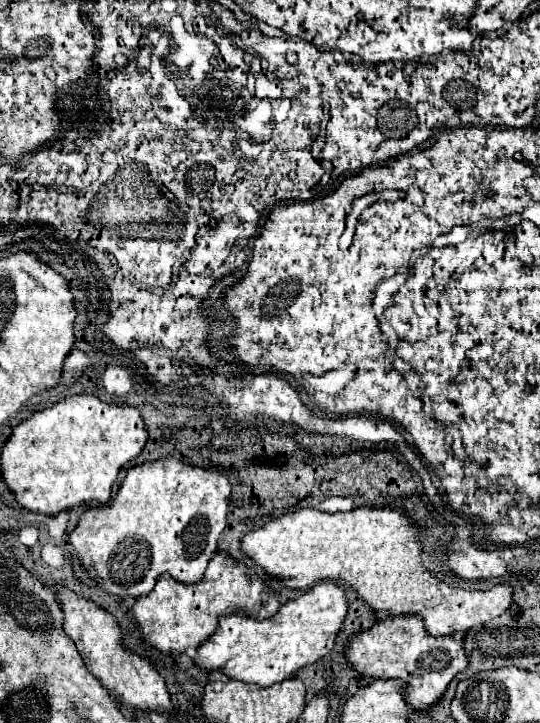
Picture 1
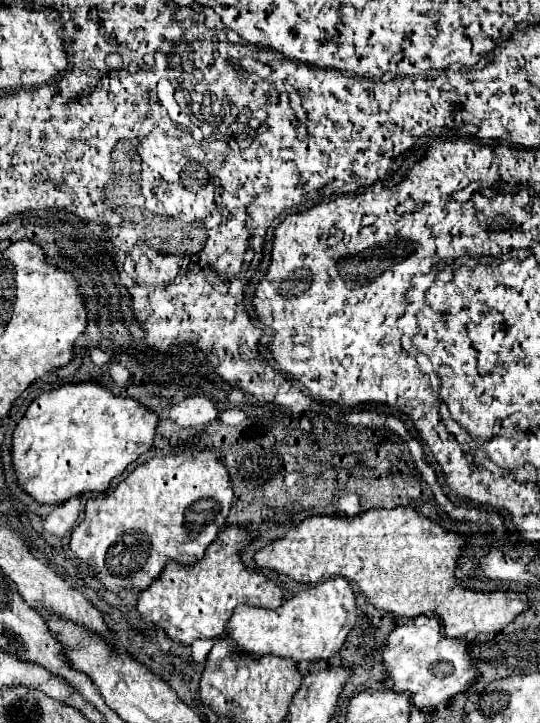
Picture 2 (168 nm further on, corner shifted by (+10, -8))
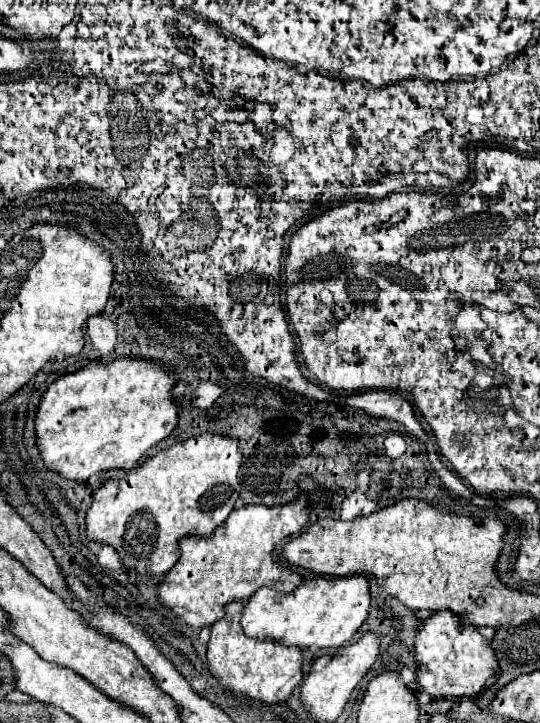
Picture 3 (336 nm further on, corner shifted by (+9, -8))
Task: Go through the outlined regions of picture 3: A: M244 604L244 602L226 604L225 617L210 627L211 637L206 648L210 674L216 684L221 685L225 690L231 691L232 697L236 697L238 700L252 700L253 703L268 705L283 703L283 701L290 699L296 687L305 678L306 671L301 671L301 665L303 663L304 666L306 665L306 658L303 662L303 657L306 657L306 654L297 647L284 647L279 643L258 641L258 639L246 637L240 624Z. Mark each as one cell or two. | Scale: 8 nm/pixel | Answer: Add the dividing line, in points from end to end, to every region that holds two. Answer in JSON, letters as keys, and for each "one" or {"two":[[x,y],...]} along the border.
{"A":"one"}

